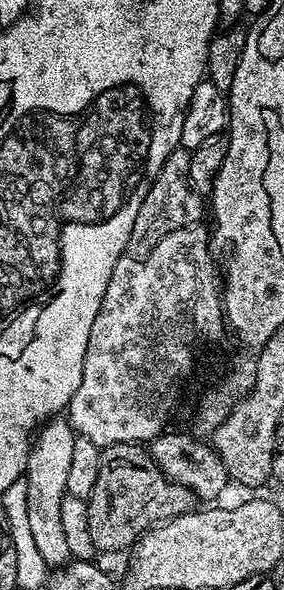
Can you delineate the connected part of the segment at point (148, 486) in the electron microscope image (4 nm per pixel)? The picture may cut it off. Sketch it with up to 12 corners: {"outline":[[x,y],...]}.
{"outline":[[140,443],[100,449],[87,497],[97,554],[193,512]]}

